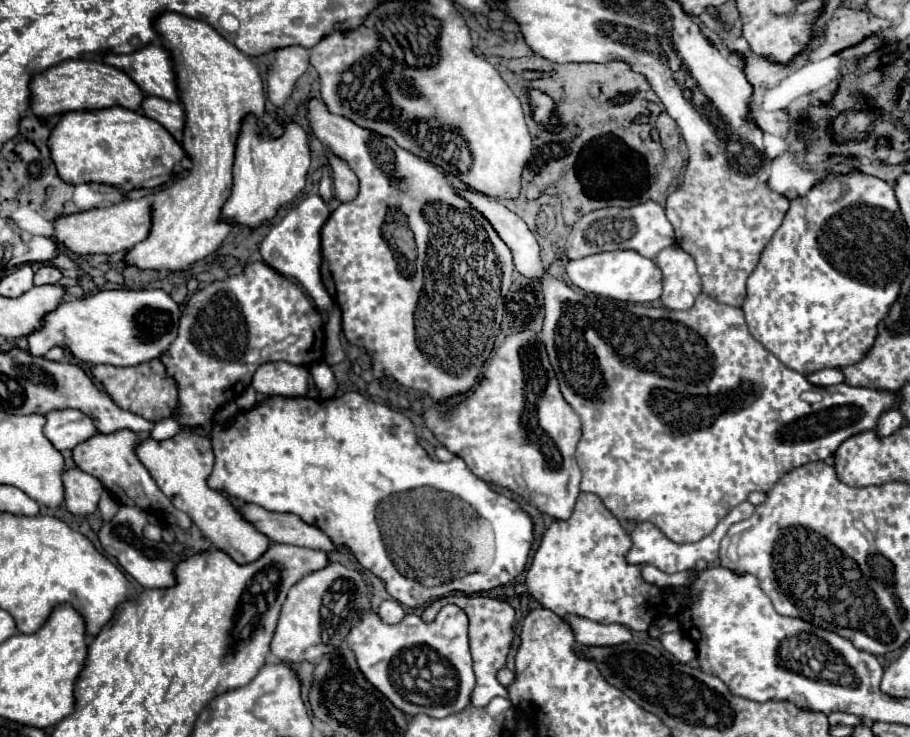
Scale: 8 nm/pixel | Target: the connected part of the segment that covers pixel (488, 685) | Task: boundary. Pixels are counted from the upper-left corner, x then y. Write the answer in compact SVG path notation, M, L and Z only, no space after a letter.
M452 595L452 597L444 597L444 599L436 599L432 601L424 613L422 619L426 623L430 623L438 611L448 605L454 603L458 605L470 621L470 629L468 629L468 639L470 639L470 653L472 653L472 661L474 661L474 673L476 673L476 687L472 693L472 705L474 707L484 707L490 699L494 697L508 697L508 691L504 685L498 683L496 673L506 665L506 657L510 653L510 645L514 639L514 609L506 603L506 601L498 601L492 597L482 597L482 595Z

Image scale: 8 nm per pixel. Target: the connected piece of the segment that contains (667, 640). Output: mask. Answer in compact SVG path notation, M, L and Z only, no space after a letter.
M662 633L660 635L660 643L680 663L690 663L694 659L694 655L696 655L694 643L688 637L684 637L682 633Z

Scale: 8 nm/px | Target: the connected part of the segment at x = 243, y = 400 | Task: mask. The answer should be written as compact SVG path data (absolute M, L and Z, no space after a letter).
M248 387L240 397L238 397L238 407L242 411L250 411L250 407L256 407L258 405L258 395L254 391L254 387Z

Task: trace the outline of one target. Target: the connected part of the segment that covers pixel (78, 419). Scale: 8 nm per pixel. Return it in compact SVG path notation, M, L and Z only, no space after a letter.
M76 409L46 413L44 435L60 451L74 449L78 443L94 437L96 433L98 429L94 427L94 421Z

